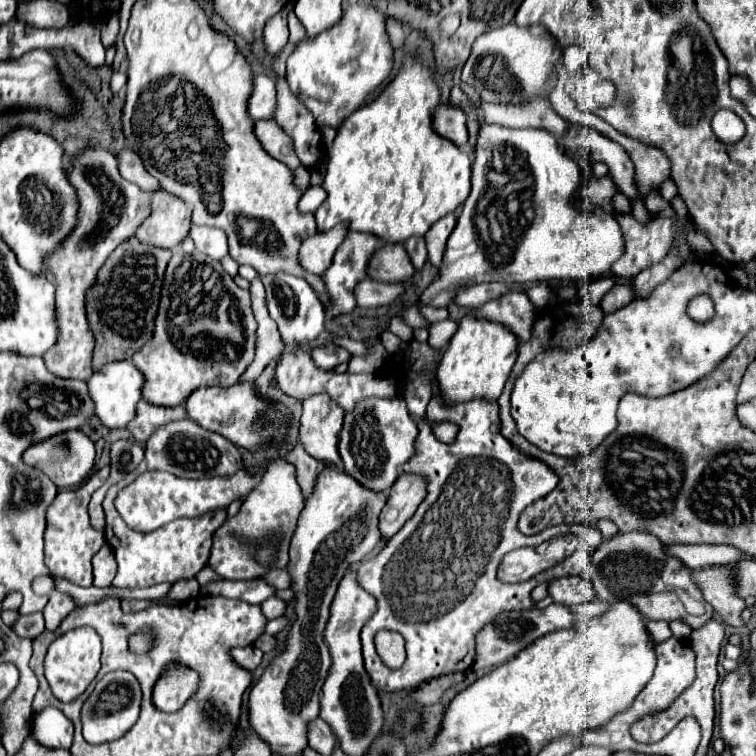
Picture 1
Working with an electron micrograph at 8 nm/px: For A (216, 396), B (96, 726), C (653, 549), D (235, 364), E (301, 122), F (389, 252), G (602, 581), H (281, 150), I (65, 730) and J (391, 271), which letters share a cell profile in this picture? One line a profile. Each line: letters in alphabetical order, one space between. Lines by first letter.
A
B
C G
D
E
F J
H
I

